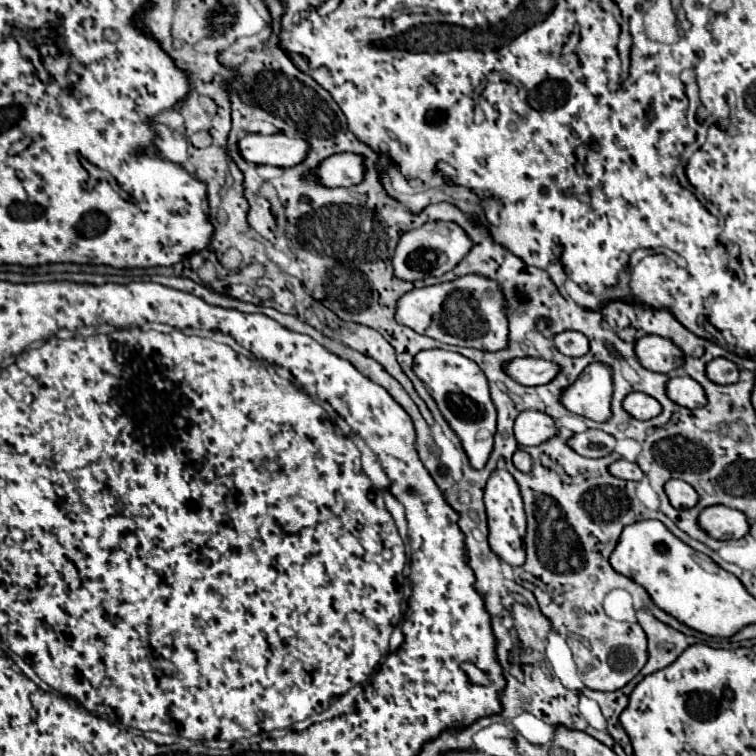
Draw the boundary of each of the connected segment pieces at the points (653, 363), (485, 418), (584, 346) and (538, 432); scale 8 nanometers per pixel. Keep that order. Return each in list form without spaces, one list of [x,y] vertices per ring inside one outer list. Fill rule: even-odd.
[[[643,336],[635,344],[635,354],[639,362],[653,372],[671,374],[673,370],[683,368],[683,352],[669,338]]]
[[[421,350],[415,356],[413,364],[415,374],[425,382],[427,388],[431,388],[433,398],[447,418],[449,426],[455,430],[455,434],[461,438],[461,444],[469,456],[469,462],[473,468],[483,468],[487,464],[487,458],[493,450],[493,436],[497,428],[497,414],[495,404],[491,400],[489,382],[479,366],[465,358],[463,354],[449,352],[449,350]]]
[[[567,330],[561,332],[553,338],[553,344],[557,346],[559,352],[563,352],[565,356],[583,356],[589,350],[589,340],[585,334],[579,334],[575,330]]]
[[[525,410],[515,420],[515,438],[521,446],[539,446],[555,434],[559,434],[555,420],[543,412]]]

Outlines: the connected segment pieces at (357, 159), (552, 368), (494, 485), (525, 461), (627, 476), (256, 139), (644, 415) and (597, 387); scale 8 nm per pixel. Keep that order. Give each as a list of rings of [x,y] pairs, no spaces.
[[[335,154],[321,162],[321,166],[315,170],[321,184],[325,186],[353,186],[363,182],[363,174],[367,174],[365,158],[361,154]]]
[[[515,358],[507,364],[507,374],[523,386],[541,386],[559,374],[559,364],[545,358]]]
[[[505,468],[493,470],[491,478],[487,480],[485,508],[487,508],[487,522],[489,522],[489,544],[493,552],[497,552],[503,562],[511,566],[521,566],[525,562],[523,538],[525,538],[525,528],[527,528],[527,516],[525,516],[519,484]]]
[[[517,450],[513,454],[513,464],[517,470],[521,472],[529,472],[531,470],[531,456],[525,452],[525,450]]]
[[[625,458],[613,462],[613,464],[609,466],[609,472],[611,472],[613,476],[617,476],[617,478],[623,478],[623,480],[637,480],[637,482],[639,482],[639,480],[645,478],[643,470],[641,470],[635,462],[629,462],[629,460],[625,460]]]
[[[247,134],[239,140],[239,150],[249,162],[289,168],[307,158],[307,140],[289,138],[285,134]]]
[[[631,392],[625,400],[623,400],[623,408],[639,420],[649,420],[661,414],[661,406],[659,402],[655,402],[655,398],[651,398],[649,394],[639,394],[639,392]]]
[[[593,362],[583,370],[575,384],[571,384],[561,402],[573,414],[585,416],[595,422],[607,422],[611,418],[611,398],[613,398],[613,372],[603,362]]]

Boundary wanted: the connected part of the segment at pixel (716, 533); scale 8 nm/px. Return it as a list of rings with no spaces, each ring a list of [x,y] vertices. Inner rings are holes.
[[[709,506],[699,514],[699,526],[717,540],[731,540],[747,536],[749,522],[741,510],[727,506]]]

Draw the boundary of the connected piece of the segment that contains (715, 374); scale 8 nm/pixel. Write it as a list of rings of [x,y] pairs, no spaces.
[[[715,358],[707,364],[707,376],[715,384],[735,384],[739,380],[739,368],[727,358]]]

